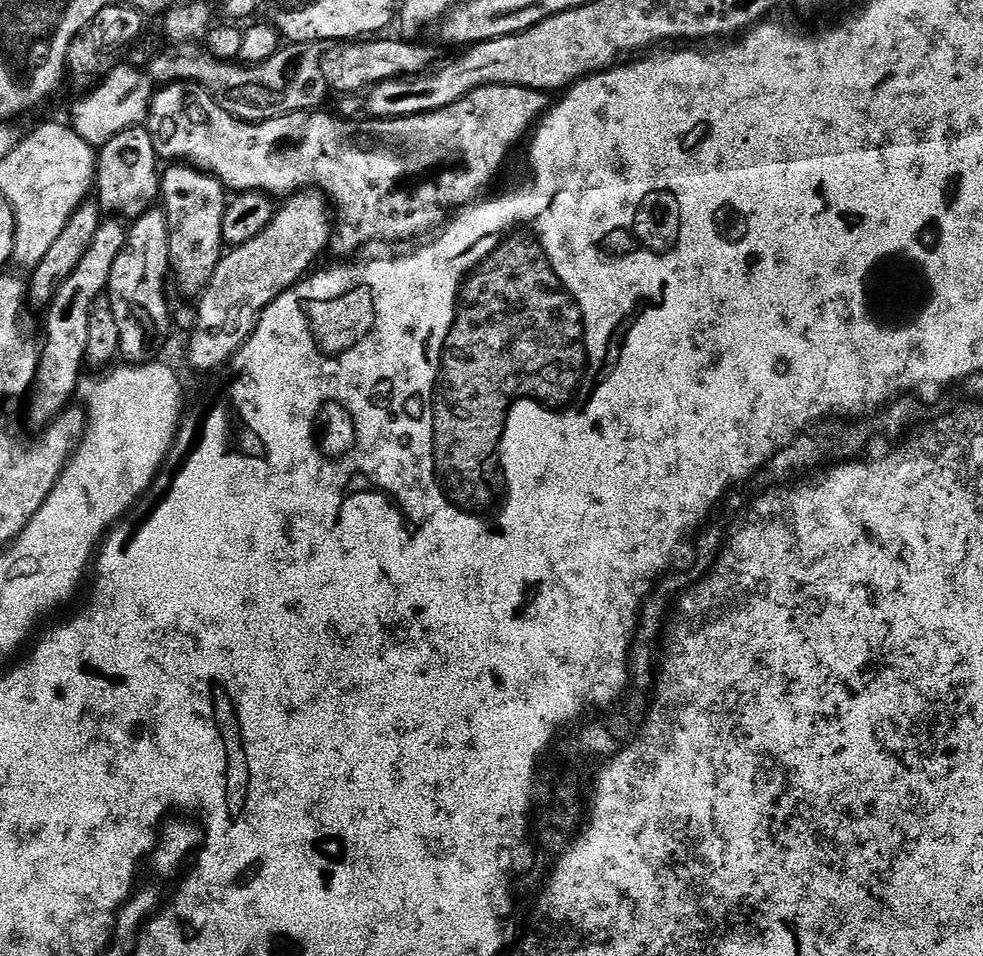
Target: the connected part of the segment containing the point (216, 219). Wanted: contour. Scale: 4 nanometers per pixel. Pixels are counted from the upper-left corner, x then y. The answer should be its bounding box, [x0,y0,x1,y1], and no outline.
[160,162,226,298]

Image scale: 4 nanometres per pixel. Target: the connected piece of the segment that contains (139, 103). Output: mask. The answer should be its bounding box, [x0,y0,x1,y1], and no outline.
[70,63,154,146]

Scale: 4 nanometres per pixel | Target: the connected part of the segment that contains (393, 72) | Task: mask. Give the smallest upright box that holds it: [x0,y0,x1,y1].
[324,38,438,94]

